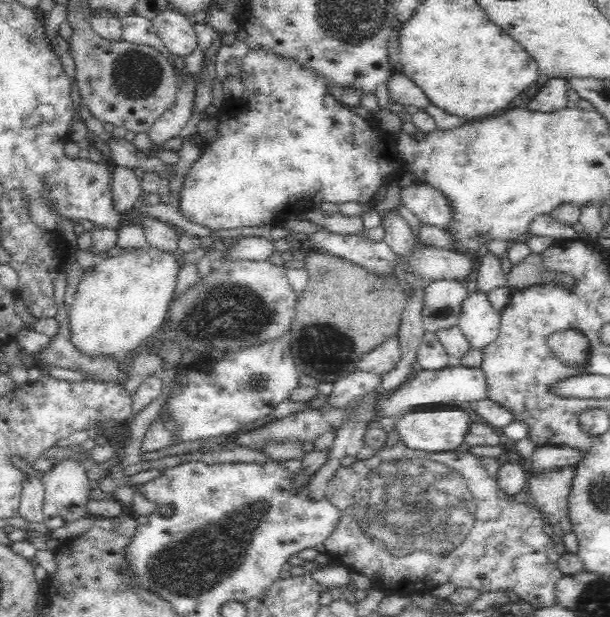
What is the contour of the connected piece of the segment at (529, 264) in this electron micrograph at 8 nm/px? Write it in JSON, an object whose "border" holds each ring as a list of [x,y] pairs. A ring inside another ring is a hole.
{"border":[[[530,253],[522,263],[512,265],[506,285],[513,293],[524,291],[528,287],[544,284],[548,270],[543,266],[540,255]]]}

